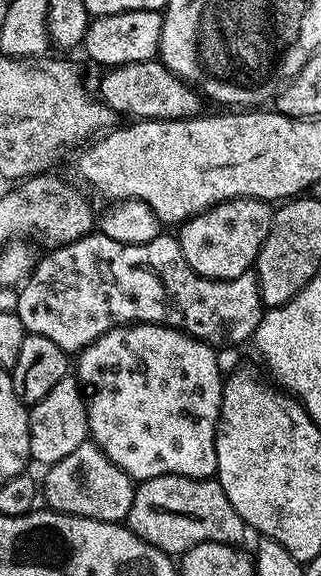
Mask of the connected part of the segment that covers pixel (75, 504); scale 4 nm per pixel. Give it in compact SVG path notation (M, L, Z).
M87 440L76 451L64 455L56 464L45 470L46 478L40 481L40 497L47 501L49 508L55 513L67 513L84 519L97 521L125 522L128 511L132 507L136 482L93 441Z

